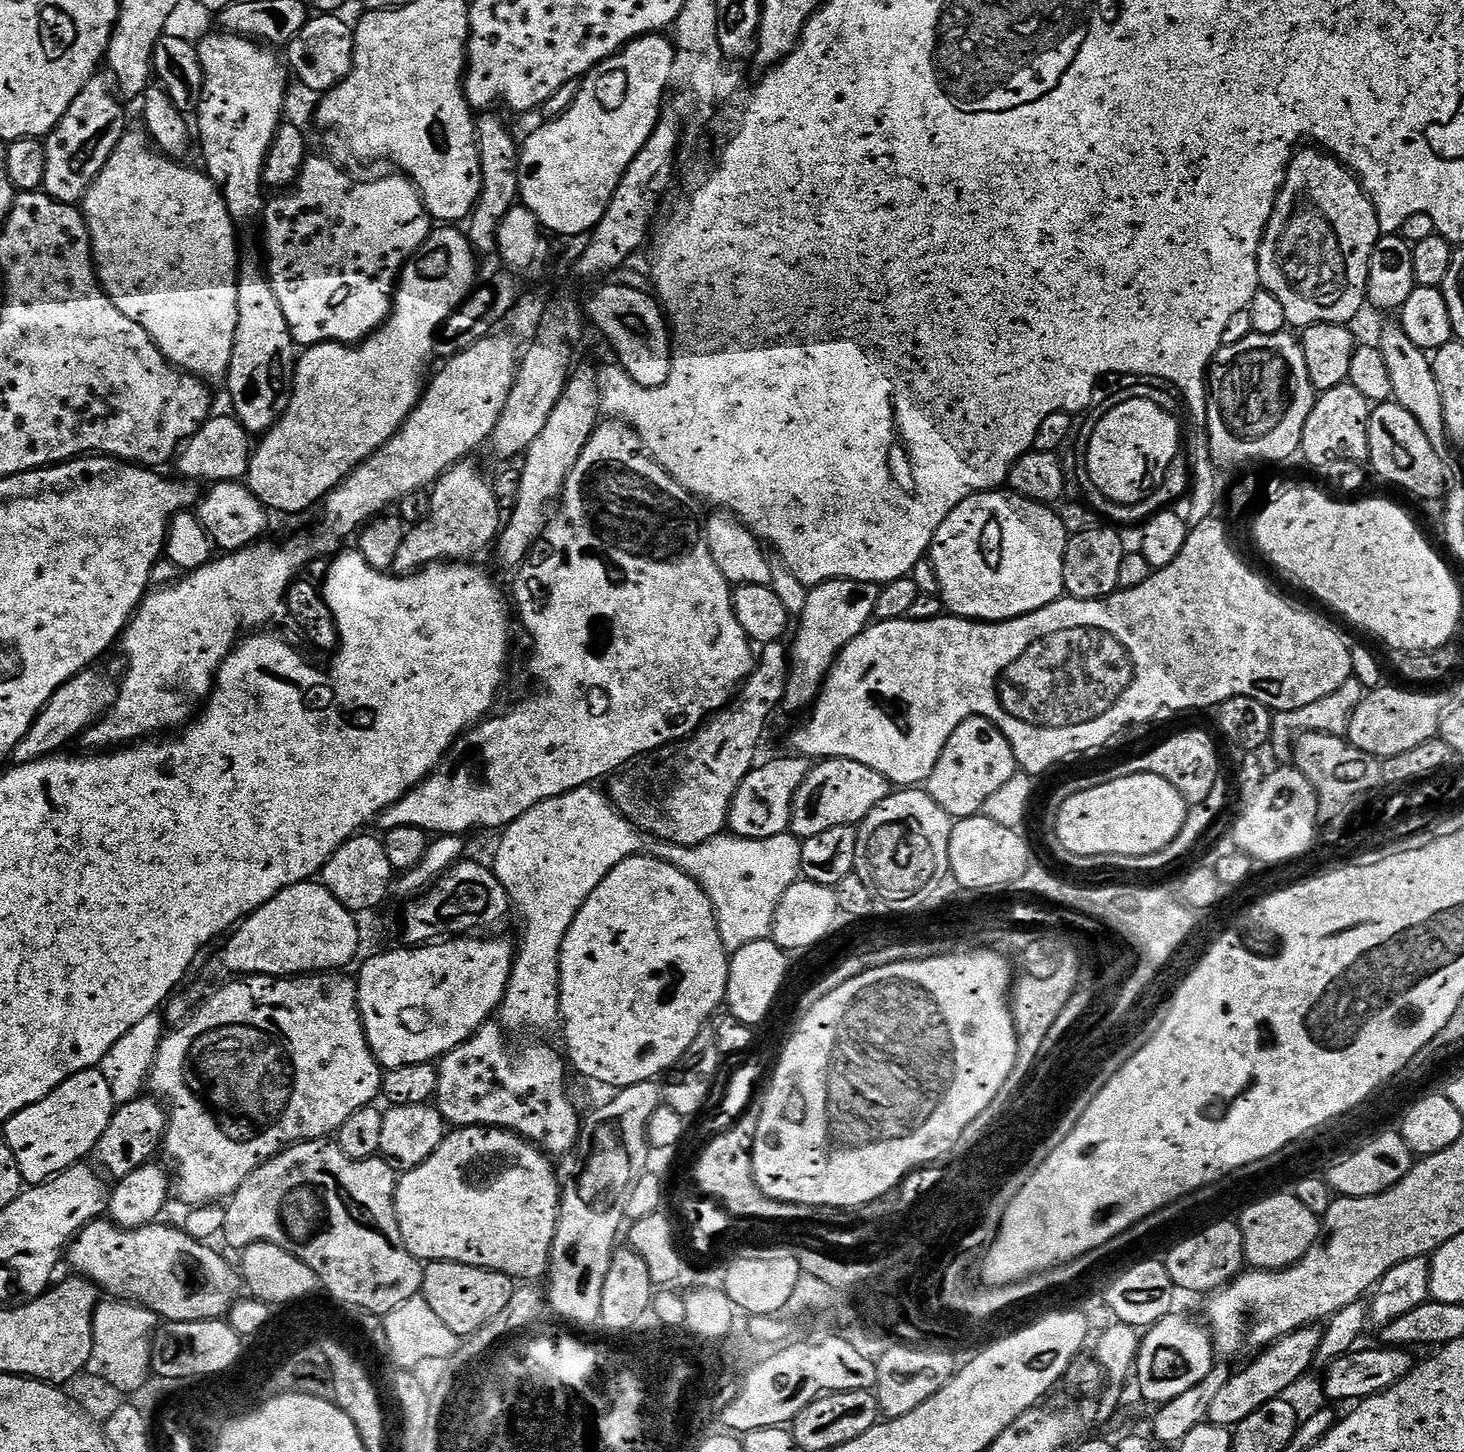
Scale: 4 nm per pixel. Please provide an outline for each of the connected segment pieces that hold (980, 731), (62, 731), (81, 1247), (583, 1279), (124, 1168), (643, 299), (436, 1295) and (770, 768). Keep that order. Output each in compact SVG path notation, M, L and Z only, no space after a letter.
M972 716L962 721L954 734L950 734L934 770L928 775L926 791L949 816L975 816L983 809L986 798L990 798L994 790L1006 786L1006 782L1010 782L1017 771L1018 765L1010 742L995 723L983 716Z
M96 670L79 672L73 680L66 681L46 702L46 706L38 714L38 718L26 730L26 738L18 742L18 746L12 752L11 763L29 764L35 760L41 760L44 756L59 753L63 744L68 744L72 739L81 737L105 711L106 705L113 699L114 688L108 685L104 676L99 676Z
M101 1218L92 1221L91 1224L86 1225L81 1232L72 1241L70 1247L66 1252L67 1263L72 1263L77 1268L79 1275L83 1279L96 1285L97 1289L109 1292L109 1297L125 1302L131 1302L140 1305L142 1308L148 1308L151 1312L155 1312L157 1317L164 1322L175 1322L181 1324L182 1322L198 1322L199 1320L218 1320L227 1317L228 1313L232 1310L232 1305L236 1303L238 1297L242 1292L242 1277L235 1267L232 1268L215 1252L212 1248L207 1248L195 1235L187 1236L180 1228L171 1228L170 1225L164 1224L165 1222L153 1222L142 1226L141 1228L122 1228L119 1223L113 1222L108 1218Z
M647 1080L641 1084L635 1084L629 1088L619 1089L615 1093L616 1096L609 1104L604 1104L592 1117L587 1117L590 1125L594 1126L594 1136L592 1138L592 1152L594 1156L594 1164L592 1166L593 1172L597 1178L584 1178L577 1182L574 1192L572 1189L565 1187L563 1189L560 1198L560 1221L556 1227L556 1233L554 1234L554 1242L552 1243L552 1255L548 1261L548 1271L546 1273L546 1280L549 1280L548 1284L548 1304L552 1307L552 1312L556 1316L561 1316L568 1324L577 1324L580 1328L592 1328L597 1327L600 1324L600 1315L602 1314L602 1290L604 1289L604 1283L606 1282L606 1274L610 1270L610 1262L612 1261L612 1254L618 1247L618 1241L616 1241L616 1235L620 1232L620 1223L625 1223L626 1213L628 1211L628 1202L632 1198L632 1187L638 1182L640 1176L645 1175L646 1169L644 1168L648 1164L648 1152L650 1153L650 1145L648 1142L648 1123L650 1122L650 1114L654 1114L654 1110L661 1107L662 1104L662 1088L659 1083Z
M141 1095L140 1099L129 1104L121 1104L113 1111L102 1138L98 1138L96 1143L94 1157L96 1156L97 1161L95 1160L95 1163L113 1181L115 1181L114 1179L116 1179L116 1182L127 1181L130 1174L137 1172L143 1164L149 1163L155 1157L152 1155L156 1151L158 1153L161 1151L164 1135L167 1133L167 1107L159 1099L153 1098L151 1095Z
M604 282L592 297L586 300L586 316L596 323L596 328L608 339L610 347L616 351L619 367L623 368L638 386L653 388L662 386L670 378L672 369L672 349L674 336L670 331L670 320L659 299L651 291L627 288L624 284Z
M437 1260L424 1270L424 1300L430 1302L430 1310L434 1310L434 1314L438 1314L438 1318L442 1318L442 1322L446 1322L446 1326L461 1338L475 1337L491 1320L498 1318L498 1314L510 1306L513 1291L513 1277L491 1272L489 1268Z
M791 755L784 756L781 760L772 760L769 764L761 763L746 774L746 778L734 794L728 811L727 831L731 835L765 840L789 831L794 794L798 786L802 786L810 771L809 757Z

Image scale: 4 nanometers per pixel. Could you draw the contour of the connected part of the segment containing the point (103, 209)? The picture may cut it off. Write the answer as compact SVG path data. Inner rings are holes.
M125 131L82 201L96 258L96 274L114 306L152 336L171 364L213 382L219 376L227 377L234 330L238 326L236 278L242 255L241 249L236 249L238 225L219 186L207 174L184 168L188 166L153 150L147 131L139 131Z

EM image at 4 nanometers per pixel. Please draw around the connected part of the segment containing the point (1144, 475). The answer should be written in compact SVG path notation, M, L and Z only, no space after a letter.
M1124 400L1097 422L1096 429L1088 440L1087 479L1114 502L1142 502L1142 498L1149 496L1163 482L1165 476L1169 475L1172 463L1180 455L1180 424L1162 405L1155 404L1152 400Z

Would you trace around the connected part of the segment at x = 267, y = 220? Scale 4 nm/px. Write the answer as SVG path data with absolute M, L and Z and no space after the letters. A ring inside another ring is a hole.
M309 155L304 161L300 177L291 190L281 191L279 194L267 201L264 205L262 225L264 224L263 251L266 253L266 267L268 277L272 280L274 294L278 294L278 302L282 302L282 314L286 314L286 322L292 331L292 338L300 346L311 346L314 344L359 344L361 340L367 339L376 329L384 325L388 315L392 312L392 301L396 295L396 285L400 279L400 272L404 265L420 251L434 231L434 221L428 215L424 200L416 190L416 185L403 174L392 174L396 176L384 176L381 180L368 180L365 184L355 184L338 165L324 156Z

